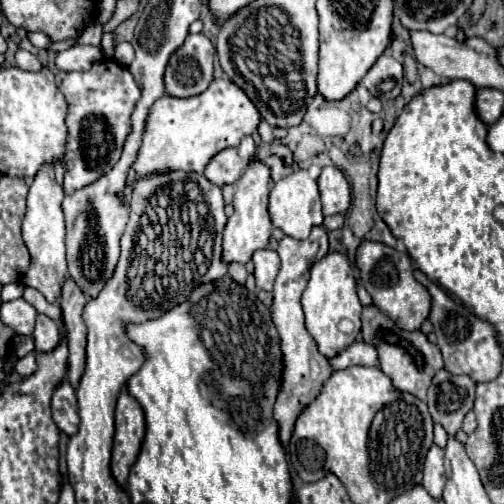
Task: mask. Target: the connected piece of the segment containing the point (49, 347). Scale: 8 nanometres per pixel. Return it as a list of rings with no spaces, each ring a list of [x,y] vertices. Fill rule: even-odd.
[[[38,315],[36,329],[34,329],[34,341],[36,341],[36,351],[38,353],[54,351],[62,341],[60,325],[46,315]]]

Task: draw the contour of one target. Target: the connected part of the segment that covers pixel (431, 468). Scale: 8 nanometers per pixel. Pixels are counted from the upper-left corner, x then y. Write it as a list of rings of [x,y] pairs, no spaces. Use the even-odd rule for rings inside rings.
[[[432,445],[428,455],[426,455],[422,485],[432,497],[436,497],[436,499],[442,497],[442,489],[444,489],[444,451],[438,445]]]

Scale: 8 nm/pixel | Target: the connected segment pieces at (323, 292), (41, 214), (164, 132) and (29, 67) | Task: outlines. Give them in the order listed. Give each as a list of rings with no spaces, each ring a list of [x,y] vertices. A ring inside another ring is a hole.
[[[328,253],[322,261],[318,261],[312,271],[310,271],[310,281],[308,287],[302,295],[302,307],[304,307],[304,315],[306,315],[306,329],[312,335],[312,339],[316,341],[320,353],[328,359],[340,355],[344,349],[348,349],[354,339],[360,333],[360,311],[362,311],[362,303],[356,295],[356,285],[354,285],[354,271],[352,265],[348,261],[346,255],[342,253]],[[348,319],[354,323],[354,331],[352,333],[342,333],[338,329],[340,321]]]
[[[42,165],[40,173],[36,173],[34,183],[30,185],[28,193],[28,209],[22,223],[24,243],[30,251],[32,265],[22,277],[22,283],[28,287],[38,289],[48,303],[58,303],[62,295],[62,283],[66,279],[66,243],[64,243],[64,213],[62,213],[62,199],[64,191],[54,179],[52,165]]]
[[[214,79],[212,85],[196,97],[188,99],[174,99],[168,95],[160,97],[148,113],[142,147],[136,163],[130,169],[128,187],[124,195],[128,197],[132,193],[132,185],[138,177],[150,175],[154,171],[166,173],[172,169],[182,169],[202,173],[216,153],[240,145],[242,137],[252,135],[258,129],[260,121],[262,115],[256,109],[256,105],[230,79]]]
[[[22,49],[16,53],[16,63],[18,63],[20,69],[24,69],[24,71],[34,71],[34,73],[42,71],[42,63],[40,63],[32,53],[22,51]]]

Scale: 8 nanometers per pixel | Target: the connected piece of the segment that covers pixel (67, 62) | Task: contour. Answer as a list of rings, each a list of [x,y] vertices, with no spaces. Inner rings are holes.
[[[76,43],[74,47],[60,51],[56,55],[56,65],[62,71],[88,71],[92,67],[92,63],[102,61],[102,59],[104,59],[104,55],[102,55],[100,47]]]

